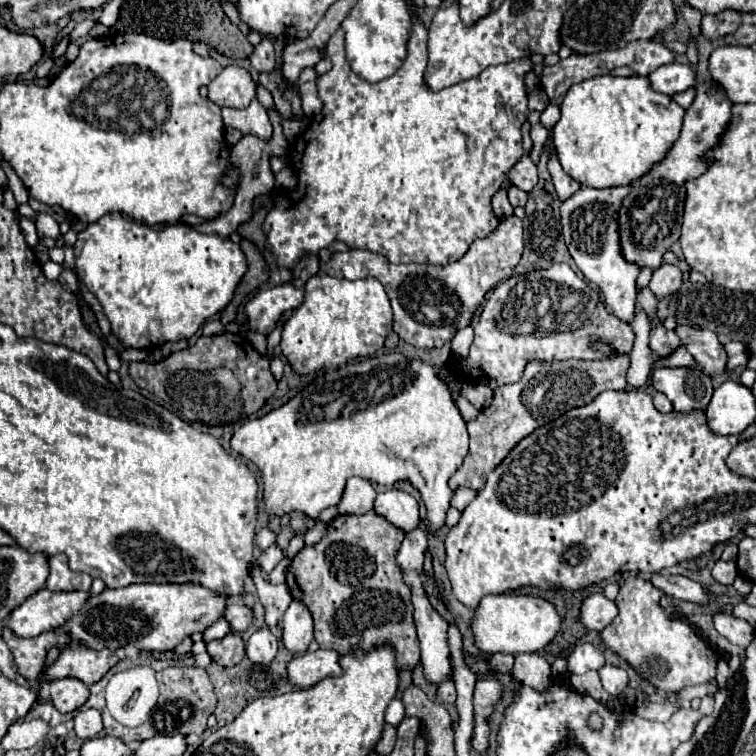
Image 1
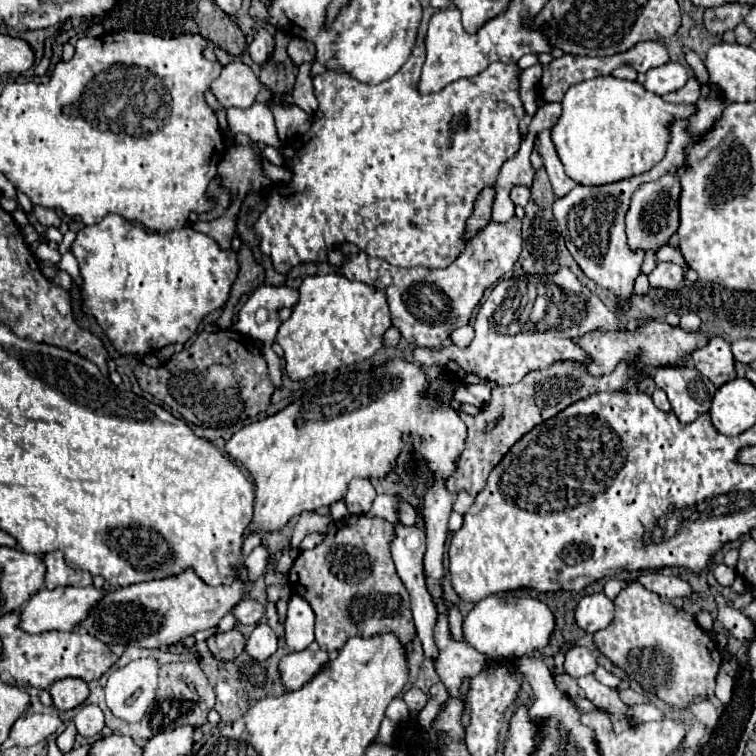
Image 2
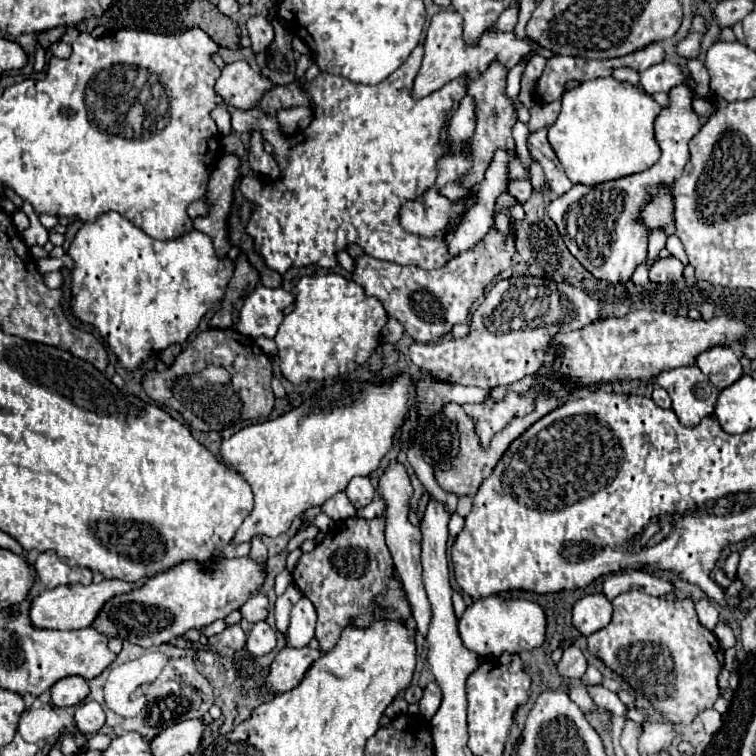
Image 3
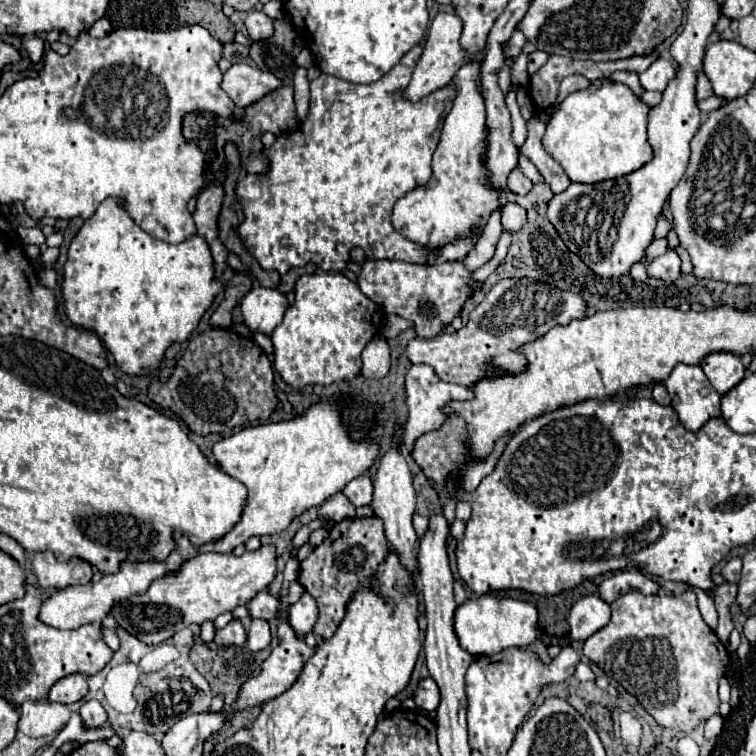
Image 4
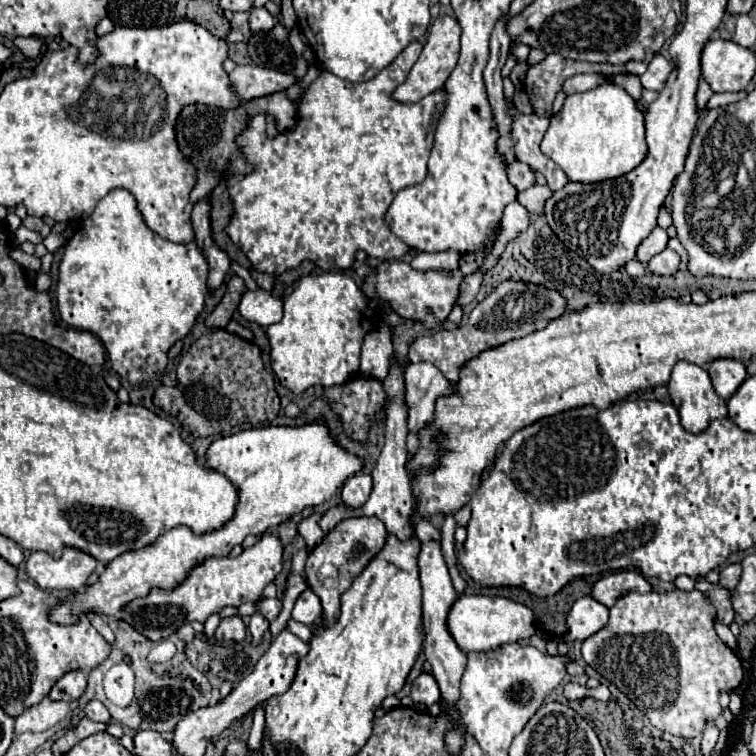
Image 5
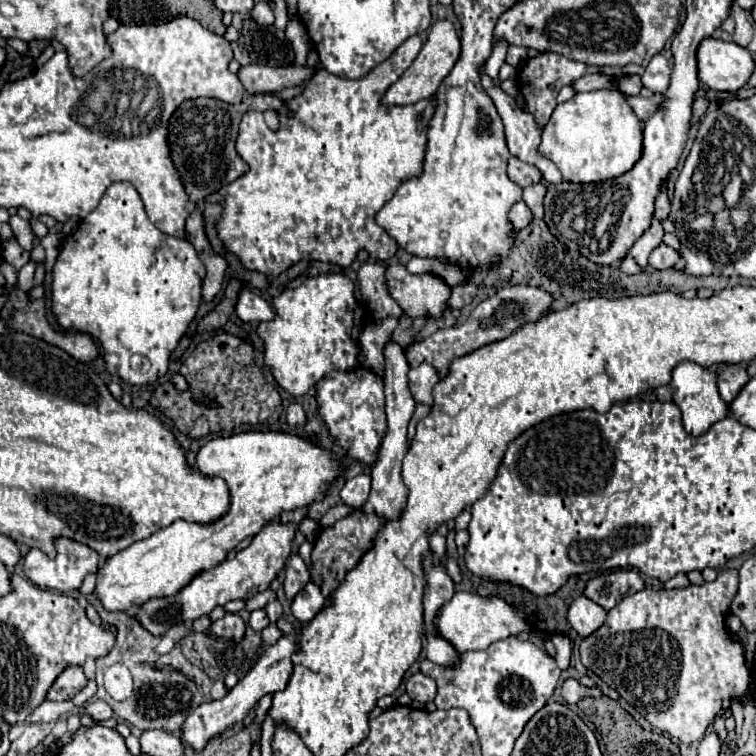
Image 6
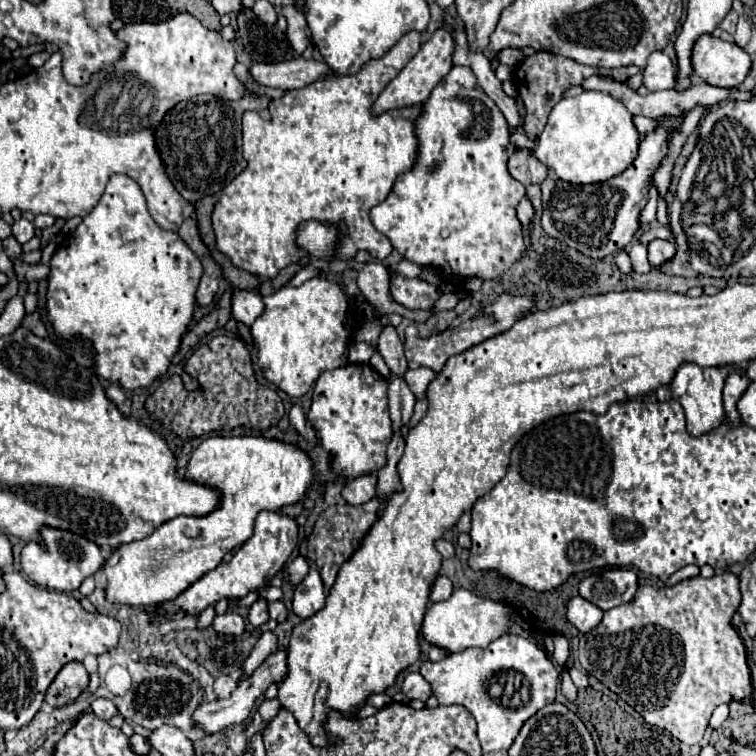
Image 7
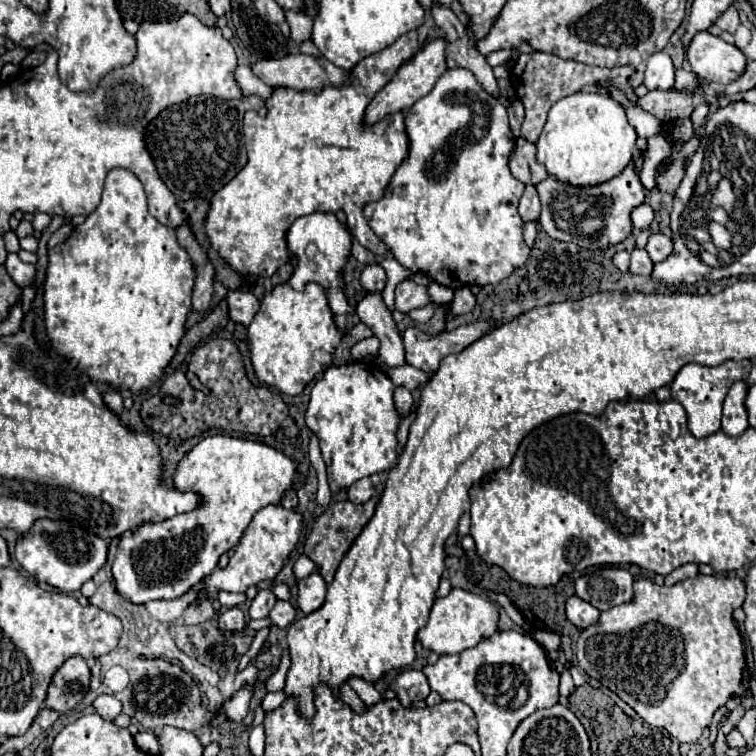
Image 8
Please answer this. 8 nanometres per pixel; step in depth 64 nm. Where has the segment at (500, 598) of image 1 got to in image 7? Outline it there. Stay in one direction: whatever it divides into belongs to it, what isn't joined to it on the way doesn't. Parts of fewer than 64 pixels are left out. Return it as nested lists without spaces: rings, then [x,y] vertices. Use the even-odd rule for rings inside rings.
[[[456,588],[448,600],[436,602],[428,608],[420,634],[428,644],[444,648],[446,652],[462,652],[474,646],[486,648],[492,640],[506,634],[510,616],[510,610],[502,602],[478,598],[464,588]]]

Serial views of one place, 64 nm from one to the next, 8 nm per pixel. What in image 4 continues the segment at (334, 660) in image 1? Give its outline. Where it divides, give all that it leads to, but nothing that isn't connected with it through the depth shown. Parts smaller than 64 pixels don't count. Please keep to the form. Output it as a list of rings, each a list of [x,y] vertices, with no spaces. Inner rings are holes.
[[[292,582],[292,584],[290,584],[290,592],[288,592],[288,596],[282,598],[282,606],[280,606],[280,612],[278,612],[278,618],[276,618],[276,634],[278,634],[278,638],[280,638],[280,644],[278,644],[276,648],[272,648],[270,656],[262,662],[260,674],[248,678],[248,680],[240,686],[238,698],[236,698],[236,700],[232,702],[232,706],[230,706],[232,712],[242,712],[242,710],[246,710],[246,708],[250,708],[250,706],[262,704],[262,702],[272,700],[272,698],[280,696],[282,692],[286,692],[286,690],[296,682],[296,678],[300,676],[304,662],[314,654],[314,650],[308,648],[308,646],[304,644],[304,640],[298,638],[298,636],[292,632],[292,626],[290,626],[288,622],[282,622],[282,620],[280,620],[282,610],[284,610],[288,604],[294,604],[294,602],[302,596],[302,592],[304,592],[304,588],[300,586],[300,582]]]

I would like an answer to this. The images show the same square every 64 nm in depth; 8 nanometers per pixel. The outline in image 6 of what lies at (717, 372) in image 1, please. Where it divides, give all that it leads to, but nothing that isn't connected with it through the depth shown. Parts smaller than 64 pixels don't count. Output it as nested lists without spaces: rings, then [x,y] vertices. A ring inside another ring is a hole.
[[[728,364],[726,368],[718,370],[718,390],[720,390],[722,400],[730,406],[748,380],[750,376],[746,374],[746,368],[738,364]]]

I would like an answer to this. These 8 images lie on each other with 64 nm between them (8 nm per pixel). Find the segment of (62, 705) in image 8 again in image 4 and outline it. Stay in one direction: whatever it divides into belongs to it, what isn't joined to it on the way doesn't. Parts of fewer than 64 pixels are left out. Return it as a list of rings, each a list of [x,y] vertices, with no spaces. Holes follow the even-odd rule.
[[[70,674],[60,678],[48,694],[48,700],[52,702],[60,702],[60,704],[74,704],[78,700],[82,700],[88,694],[88,684],[86,684],[86,676],[84,674]]]

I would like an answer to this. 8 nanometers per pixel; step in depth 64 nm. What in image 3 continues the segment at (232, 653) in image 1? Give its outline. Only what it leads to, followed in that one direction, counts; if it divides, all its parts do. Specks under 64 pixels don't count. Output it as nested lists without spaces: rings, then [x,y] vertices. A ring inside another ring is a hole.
[[[240,624],[228,626],[222,634],[216,634],[210,638],[210,644],[216,648],[218,654],[230,654],[234,650],[242,650],[246,644],[246,634],[240,628]]]

